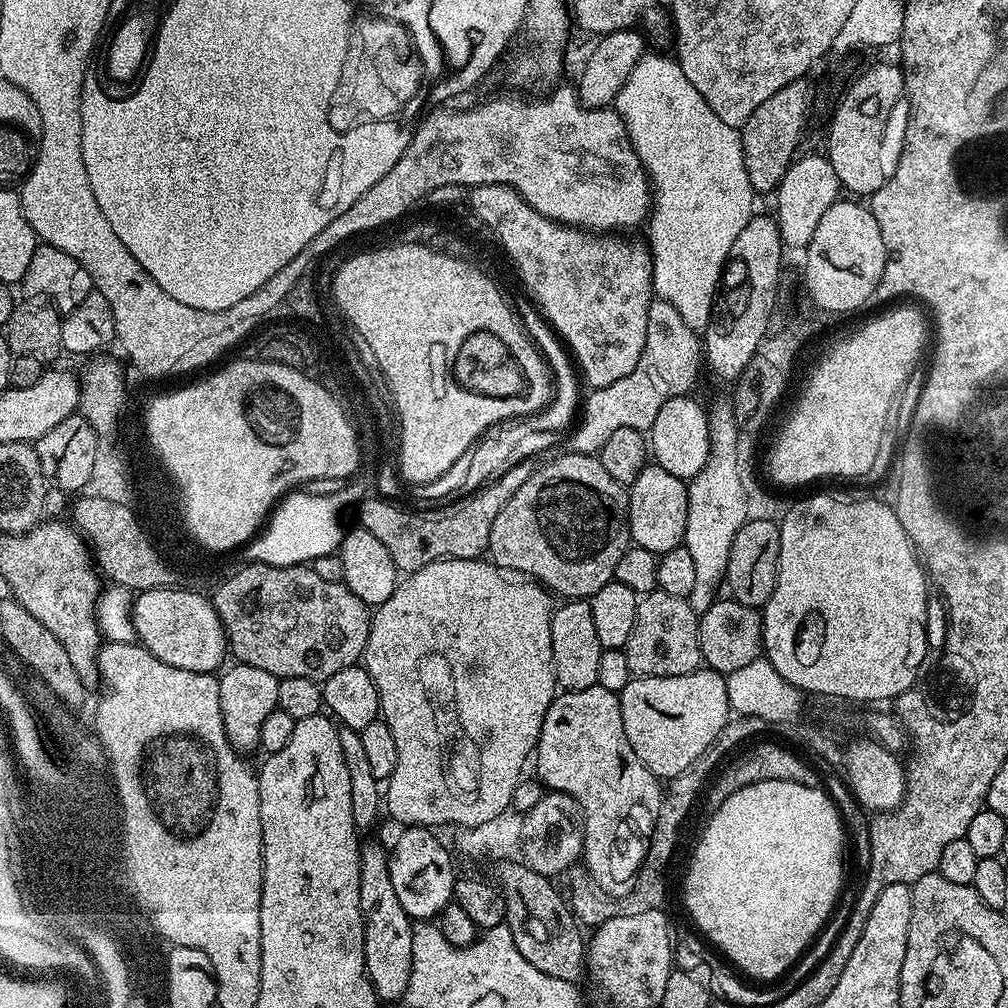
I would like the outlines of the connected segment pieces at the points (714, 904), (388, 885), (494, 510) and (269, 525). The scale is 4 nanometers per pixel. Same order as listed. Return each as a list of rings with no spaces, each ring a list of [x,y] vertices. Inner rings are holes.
[[[771,780],[770,782],[751,784],[738,790],[738,794],[730,794],[730,798],[726,798],[726,802],[722,802],[722,806],[718,806],[718,810],[711,813],[707,819],[708,825],[705,826],[704,833],[701,834],[700,841],[697,842],[696,849],[693,850],[692,857],[688,860],[688,873],[684,876],[684,904],[688,907],[688,912],[697,925],[692,924],[711,947],[713,944],[718,951],[725,952],[741,968],[739,971],[745,977],[753,976],[756,980],[752,980],[756,982],[772,980],[775,976],[780,975],[783,977],[815,941],[841,897],[842,885],[840,886],[840,883],[844,880],[846,829],[840,812],[823,787],[811,788],[802,786],[798,782],[774,782]]]
[[[365,843],[360,850],[358,902],[364,919],[364,961],[377,1001],[399,1001],[410,982],[414,921],[402,910],[390,879],[389,853],[380,844]]]
[[[523,462],[510,466],[500,478],[476,491],[469,491],[443,506],[432,506],[429,512],[411,512],[408,508],[399,508],[399,503],[385,499],[379,494],[361,499],[359,527],[370,530],[394,562],[397,573],[407,574],[422,570],[435,560],[474,560],[483,557],[490,542],[490,529],[494,518],[502,511],[502,506],[510,502],[517,492],[533,474],[533,465]],[[453,503],[453,504],[452,504]],[[445,507],[445,508],[444,508]]]
[[[351,484],[344,486],[349,488],[344,488],[341,492],[289,491],[267,517],[259,535],[247,545],[246,558],[253,563],[294,565],[333,555],[339,549],[346,531],[345,525],[340,525],[340,519],[343,518],[344,511],[352,503],[353,507],[362,496],[359,486]]]

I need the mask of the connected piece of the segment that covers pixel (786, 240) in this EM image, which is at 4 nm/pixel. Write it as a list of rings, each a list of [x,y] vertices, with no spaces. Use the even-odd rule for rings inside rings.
[[[825,155],[802,156],[793,161],[774,193],[776,199],[774,219],[780,231],[781,245],[785,249],[790,248],[797,252],[808,247],[819,219],[832,204],[836,203],[841,191],[834,168],[830,166]]]

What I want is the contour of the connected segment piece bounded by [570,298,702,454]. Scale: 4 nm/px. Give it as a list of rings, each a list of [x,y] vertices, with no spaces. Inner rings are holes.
[[[659,298],[653,299],[646,318],[646,346],[642,346],[638,366],[634,366],[626,378],[618,378],[618,382],[610,382],[610,386],[593,388],[587,393],[588,401],[583,401],[571,451],[596,454],[614,430],[629,428],[644,432],[651,429],[658,410],[662,410],[670,398],[689,395],[700,368],[702,372],[702,340],[696,336],[699,336],[697,331],[682,322],[674,306]]]

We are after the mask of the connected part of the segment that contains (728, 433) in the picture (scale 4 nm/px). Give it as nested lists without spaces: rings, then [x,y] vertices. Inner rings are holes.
[[[724,402],[711,409],[708,417],[710,430],[710,454],[706,466],[688,484],[688,517],[682,547],[690,550],[698,582],[690,597],[696,613],[706,611],[717,595],[715,584],[725,579],[730,558],[730,546],[734,546],[734,534],[746,523],[746,497],[738,472],[738,442],[742,439],[738,426],[732,419],[731,403]]]

